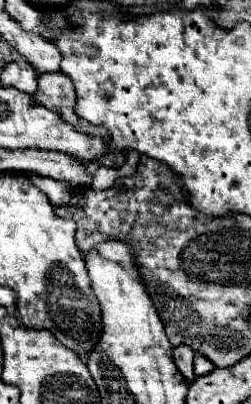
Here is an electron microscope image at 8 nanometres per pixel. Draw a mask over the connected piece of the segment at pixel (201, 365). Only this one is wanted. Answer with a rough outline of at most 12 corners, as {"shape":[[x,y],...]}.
{"shape":[[195,354],[194,373],[197,376],[215,370],[203,354]]}

